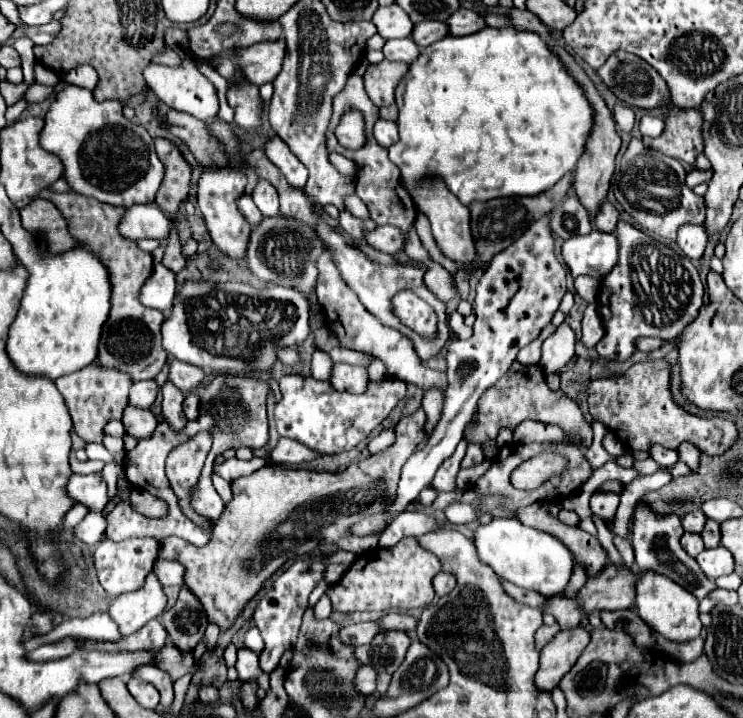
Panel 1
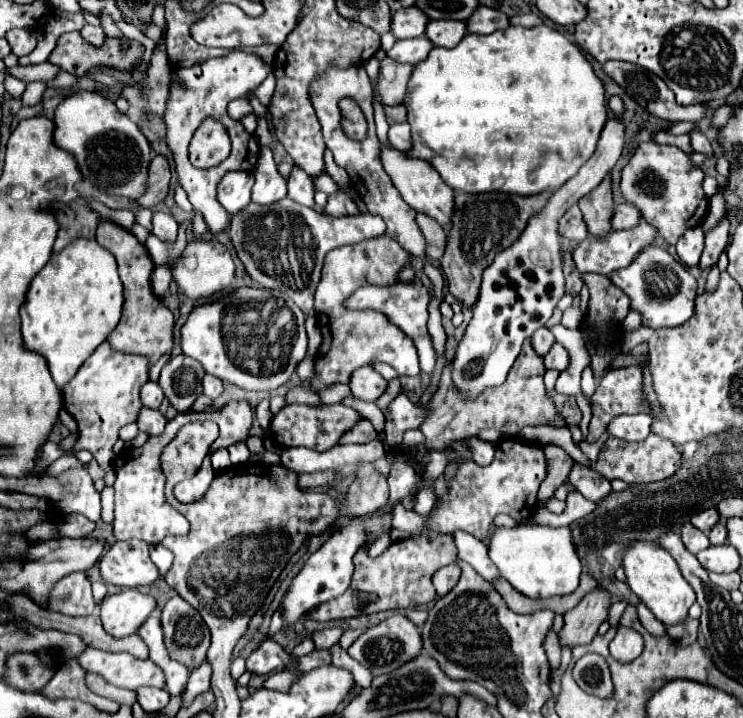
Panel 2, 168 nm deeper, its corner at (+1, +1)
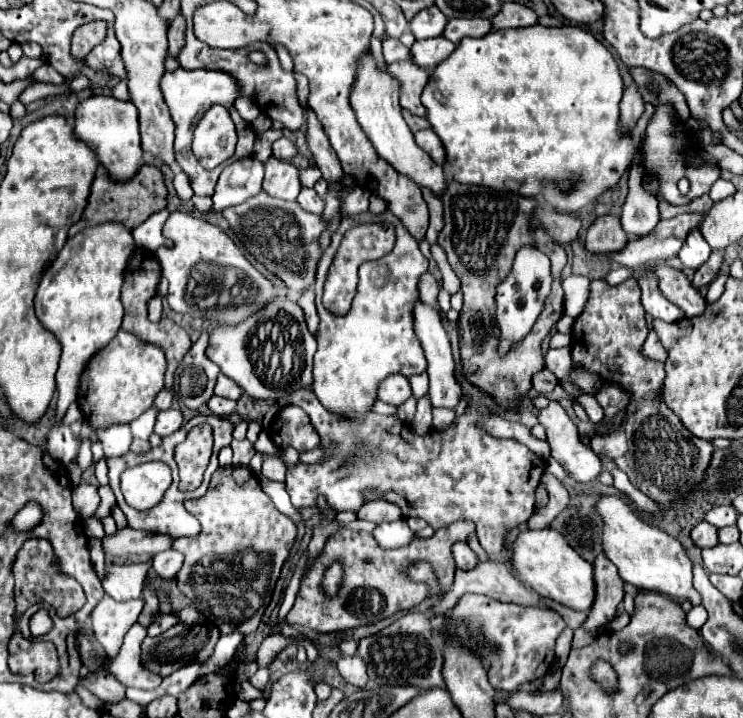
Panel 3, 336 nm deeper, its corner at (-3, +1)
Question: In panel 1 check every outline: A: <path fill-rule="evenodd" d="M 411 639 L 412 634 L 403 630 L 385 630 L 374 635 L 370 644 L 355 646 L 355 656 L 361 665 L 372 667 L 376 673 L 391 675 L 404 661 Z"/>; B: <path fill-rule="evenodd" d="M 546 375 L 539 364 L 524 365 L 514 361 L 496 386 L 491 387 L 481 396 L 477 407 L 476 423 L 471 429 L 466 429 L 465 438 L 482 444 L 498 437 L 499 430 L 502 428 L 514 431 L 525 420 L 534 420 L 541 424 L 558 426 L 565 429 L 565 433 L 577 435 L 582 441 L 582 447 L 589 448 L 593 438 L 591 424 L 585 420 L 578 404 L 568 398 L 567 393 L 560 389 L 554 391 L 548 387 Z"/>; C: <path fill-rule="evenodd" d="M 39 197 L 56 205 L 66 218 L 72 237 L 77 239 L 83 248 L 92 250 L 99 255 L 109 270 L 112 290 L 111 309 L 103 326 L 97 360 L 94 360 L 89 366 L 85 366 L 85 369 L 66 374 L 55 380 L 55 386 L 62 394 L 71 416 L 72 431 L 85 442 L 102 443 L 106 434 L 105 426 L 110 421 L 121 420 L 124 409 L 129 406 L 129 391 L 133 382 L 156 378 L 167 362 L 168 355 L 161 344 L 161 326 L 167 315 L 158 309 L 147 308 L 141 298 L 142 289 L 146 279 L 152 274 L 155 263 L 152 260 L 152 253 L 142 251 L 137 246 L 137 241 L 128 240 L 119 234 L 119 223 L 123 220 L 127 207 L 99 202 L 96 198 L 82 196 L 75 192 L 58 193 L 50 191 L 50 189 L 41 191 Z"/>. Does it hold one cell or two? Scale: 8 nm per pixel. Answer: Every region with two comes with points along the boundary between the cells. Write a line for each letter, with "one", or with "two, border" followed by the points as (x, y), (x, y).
A: one
B: one
C: two, border (97, 360), (102, 365), (124, 371), (133, 381)

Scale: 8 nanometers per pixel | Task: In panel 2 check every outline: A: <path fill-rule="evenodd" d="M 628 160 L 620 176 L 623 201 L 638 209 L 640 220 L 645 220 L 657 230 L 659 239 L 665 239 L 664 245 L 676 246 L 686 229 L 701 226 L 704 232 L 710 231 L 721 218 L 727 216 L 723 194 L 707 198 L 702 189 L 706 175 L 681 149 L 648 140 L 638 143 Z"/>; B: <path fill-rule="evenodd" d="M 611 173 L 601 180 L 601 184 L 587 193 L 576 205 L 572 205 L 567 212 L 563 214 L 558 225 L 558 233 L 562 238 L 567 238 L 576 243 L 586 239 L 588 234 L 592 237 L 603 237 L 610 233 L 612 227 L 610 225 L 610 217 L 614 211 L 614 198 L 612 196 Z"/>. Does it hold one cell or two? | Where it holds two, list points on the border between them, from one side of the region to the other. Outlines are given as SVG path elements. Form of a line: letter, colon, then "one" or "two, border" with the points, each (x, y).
A: two, border (709, 198), (706, 213), (700, 225)
B: two, border (576, 205), (586, 224), (588, 233)

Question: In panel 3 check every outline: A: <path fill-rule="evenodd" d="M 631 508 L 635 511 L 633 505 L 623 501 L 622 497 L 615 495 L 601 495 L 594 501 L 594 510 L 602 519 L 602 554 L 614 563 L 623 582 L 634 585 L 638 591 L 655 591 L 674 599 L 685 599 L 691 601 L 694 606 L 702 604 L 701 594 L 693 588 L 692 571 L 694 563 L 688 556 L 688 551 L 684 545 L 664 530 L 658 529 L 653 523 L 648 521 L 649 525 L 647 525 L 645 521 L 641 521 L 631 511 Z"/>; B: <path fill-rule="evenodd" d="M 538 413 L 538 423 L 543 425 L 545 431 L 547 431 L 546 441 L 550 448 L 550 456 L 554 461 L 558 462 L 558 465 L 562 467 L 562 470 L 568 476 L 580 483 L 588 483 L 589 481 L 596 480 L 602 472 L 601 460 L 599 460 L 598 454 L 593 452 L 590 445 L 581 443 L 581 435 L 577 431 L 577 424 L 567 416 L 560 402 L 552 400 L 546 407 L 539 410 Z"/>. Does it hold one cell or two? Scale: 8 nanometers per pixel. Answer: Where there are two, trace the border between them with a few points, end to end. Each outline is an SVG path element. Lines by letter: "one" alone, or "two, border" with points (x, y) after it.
A: one
B: one

